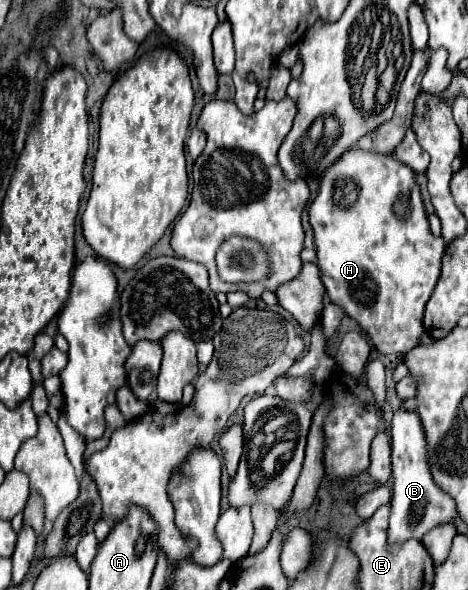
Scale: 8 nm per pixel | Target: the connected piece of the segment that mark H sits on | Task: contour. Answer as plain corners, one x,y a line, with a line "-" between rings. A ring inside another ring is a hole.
351,148
347,150
321,178
321,188
319,188
319,194
315,198
315,202
311,204
309,208
309,222
313,226
313,232
315,232
315,248
317,248
317,266
321,270
321,280
323,280
323,286
327,290
327,296
333,304
341,306
345,310
347,316
351,316
353,320
357,320
357,324
369,334
373,346
381,352
381,354
405,354
409,352
415,344
417,344
417,338
425,332
423,328
423,310
425,310
425,304
427,300
431,298
433,294
433,288
439,280
439,274
441,274
441,256
445,252
445,242
443,238
435,238
429,230
429,222
427,222
427,216
425,216
425,208
423,208
423,202
421,202
421,192
419,192
419,186
415,182
415,172
409,170
409,166
401,164
395,160
395,156
383,156
383,154
375,154
375,152
365,152
365,150
359,150
359,148

